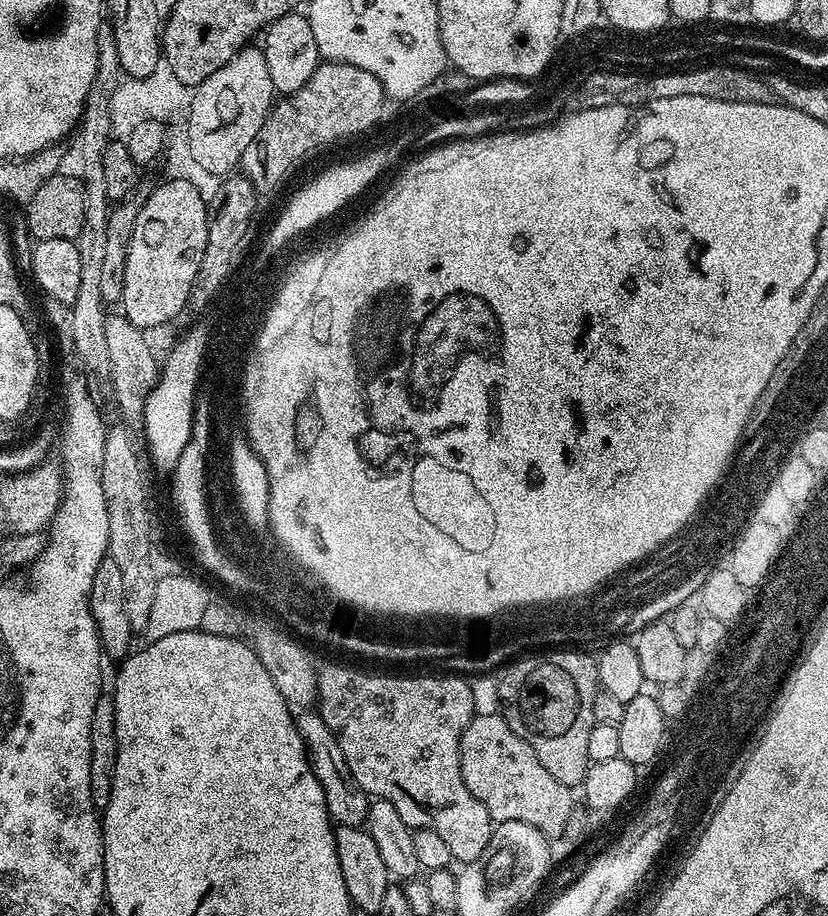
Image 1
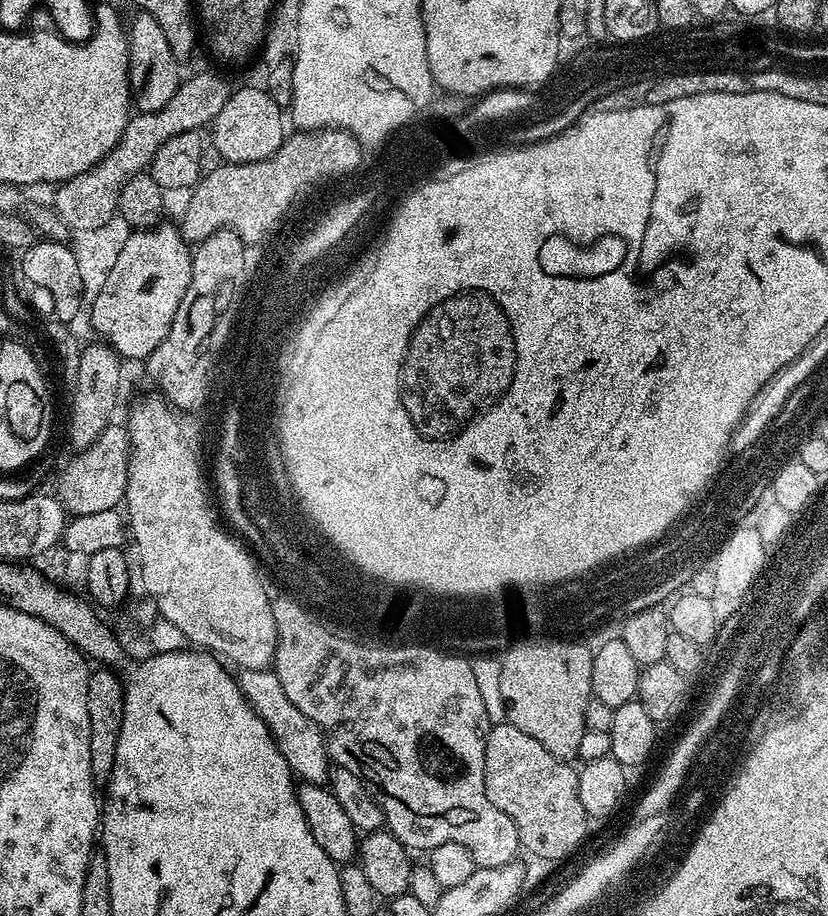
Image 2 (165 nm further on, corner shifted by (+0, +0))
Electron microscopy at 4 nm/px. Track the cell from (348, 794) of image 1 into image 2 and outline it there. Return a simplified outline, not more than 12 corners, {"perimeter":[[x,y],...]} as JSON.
{"perimeter":[[275,671],[238,683],[293,777],[327,785],[324,731],[290,702]]}

